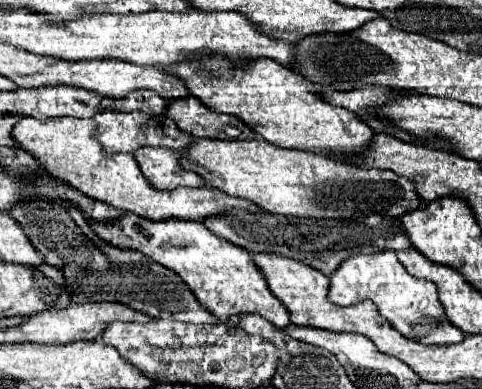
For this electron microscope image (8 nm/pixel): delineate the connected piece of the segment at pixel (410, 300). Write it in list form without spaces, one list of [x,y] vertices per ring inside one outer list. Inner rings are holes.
[[[394,251],[354,255],[346,259],[330,275],[328,299],[338,307],[350,307],[364,299],[370,299],[372,303],[376,303],[378,311],[392,323],[392,327],[396,327],[396,331],[424,345],[450,345],[460,343],[464,339],[464,333],[446,319],[444,309],[438,301],[436,285],[428,283],[426,279],[412,279],[404,271],[402,263],[396,259]]]

